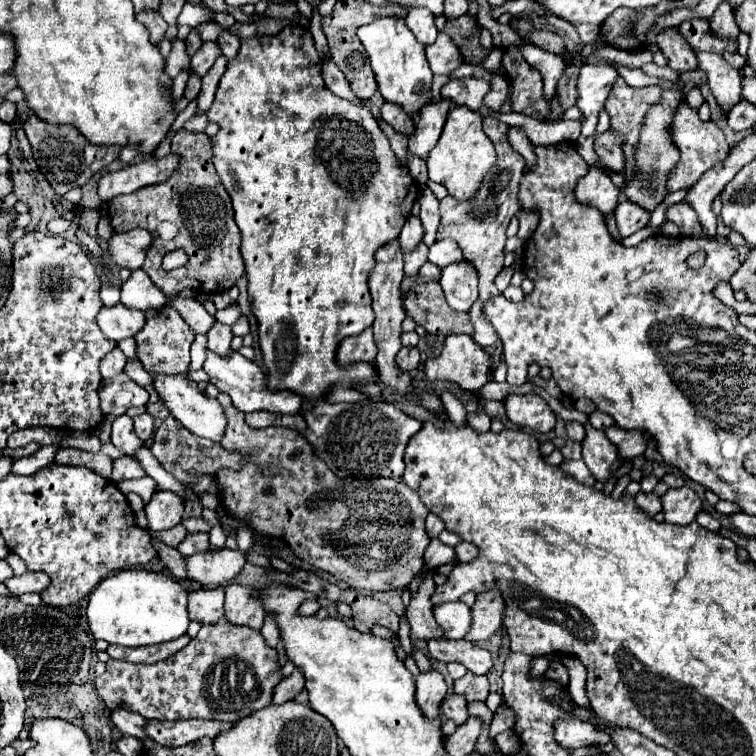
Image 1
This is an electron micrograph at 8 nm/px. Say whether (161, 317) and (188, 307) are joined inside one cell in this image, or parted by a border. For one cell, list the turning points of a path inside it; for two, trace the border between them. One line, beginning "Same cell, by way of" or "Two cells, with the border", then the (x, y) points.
Two cells, with the border (166, 305), (168, 308), (172, 307), (174, 310), (177, 310), (186, 321), (186, 324), (189, 324), (195, 333)

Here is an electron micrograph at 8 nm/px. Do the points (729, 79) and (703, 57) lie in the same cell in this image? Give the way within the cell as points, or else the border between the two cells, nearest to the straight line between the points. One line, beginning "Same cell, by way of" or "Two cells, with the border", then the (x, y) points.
Same cell, by way of (717, 80)

